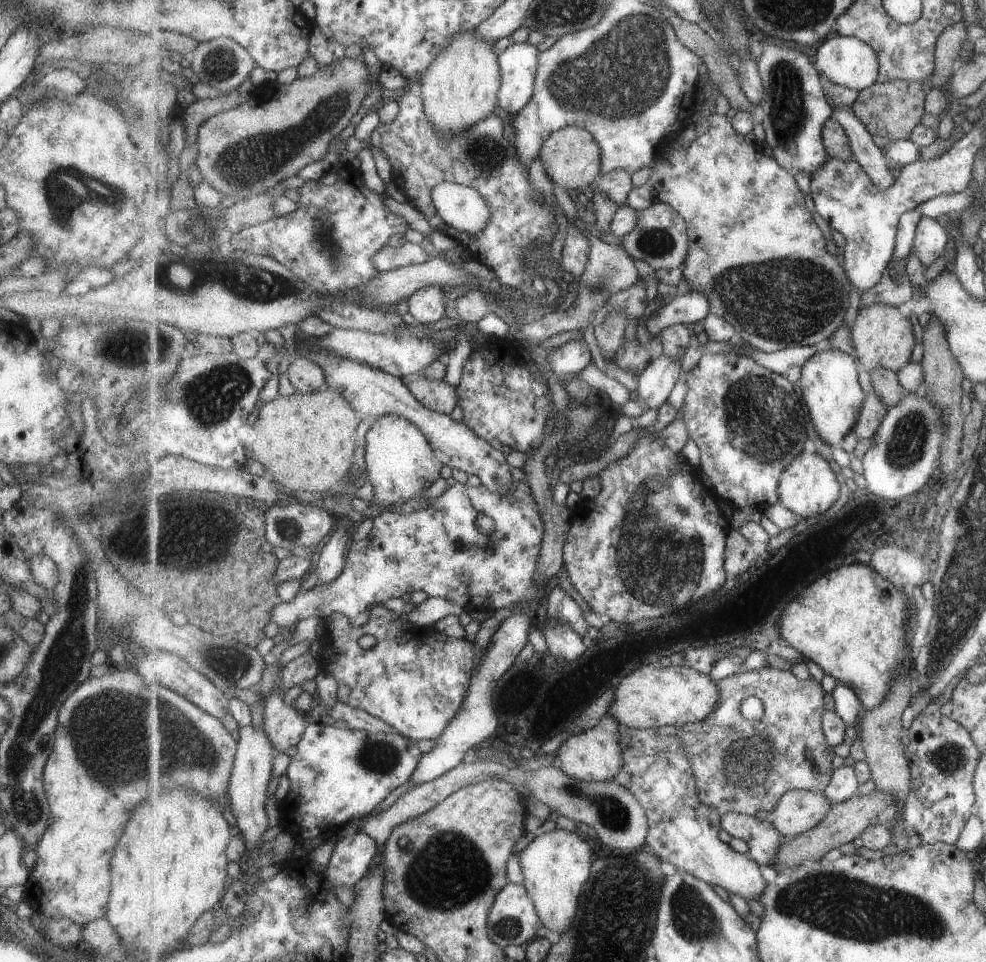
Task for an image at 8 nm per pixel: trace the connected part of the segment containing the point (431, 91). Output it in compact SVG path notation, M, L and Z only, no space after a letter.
M474 29L465 31L453 37L424 72L417 89L424 98L429 120L438 131L448 135L467 131L495 114L502 76L494 44L485 42Z

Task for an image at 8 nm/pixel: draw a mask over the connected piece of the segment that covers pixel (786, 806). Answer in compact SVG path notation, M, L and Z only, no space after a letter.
M793 789L781 798L770 819L783 836L796 837L819 825L832 806L825 793Z

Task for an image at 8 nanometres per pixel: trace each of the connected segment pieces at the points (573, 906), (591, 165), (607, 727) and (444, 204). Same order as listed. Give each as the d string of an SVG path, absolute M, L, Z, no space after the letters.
M564 829L536 834L534 839L520 852L525 875L524 885L528 888L540 914L542 924L553 932L565 930L571 918L579 910L579 896L583 886L591 878L593 850L579 831Z
M569 125L555 131L544 142L540 157L543 159L549 176L557 186L569 190L581 188L589 194L602 175L601 145L592 132L577 125Z
M609 712L594 729L573 735L557 750L558 765L574 779L587 782L605 782L614 778L624 769L624 750L620 743L620 724Z
M443 181L432 190L432 197L440 217L449 226L461 232L478 235L490 224L492 208L489 206L487 199L475 187Z

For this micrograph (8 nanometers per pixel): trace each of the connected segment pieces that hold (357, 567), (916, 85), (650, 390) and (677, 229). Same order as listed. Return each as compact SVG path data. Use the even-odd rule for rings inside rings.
M515 481L514 489L508 495L494 493L483 484L476 487L456 482L421 512L408 508L400 514L397 511L387 511L374 518L373 527L366 538L351 542L345 568L335 580L306 591L300 590L290 601L278 604L271 611L270 620L280 629L291 632L302 618L316 616L324 620L333 612L341 612L348 616L354 626L363 626L375 606L383 606L390 598L401 598L405 592L417 590L426 592L429 597L443 597L460 604L469 613L479 609L498 610L521 601L544 600L549 589L534 582L544 532L545 523L540 506L525 481ZM479 514L493 519L495 528L491 535L485 536L479 532Z
M903 79L884 83L877 81L859 93L852 108L873 135L874 141L885 148L891 141L909 140L917 124L928 121L926 98L932 88L931 79L921 82Z
M662 353L659 358L649 362L639 377L637 391L640 402L647 404L648 408L659 410L671 396L679 376L681 363Z
M659 200L644 211L638 211L638 215L636 228L621 239L628 253L634 259L645 260L654 270L679 268L685 264L690 245L686 218L671 205Z

